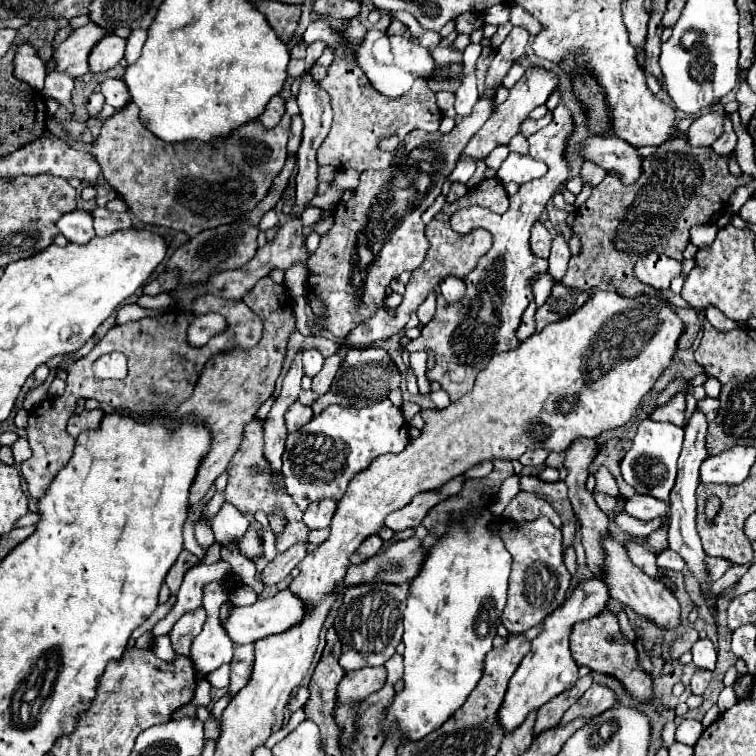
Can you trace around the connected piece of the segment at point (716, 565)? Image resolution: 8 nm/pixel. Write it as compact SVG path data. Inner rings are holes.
M707 558L707 570L709 570L713 580L721 578L731 566L735 566L731 560L725 560L725 558Z

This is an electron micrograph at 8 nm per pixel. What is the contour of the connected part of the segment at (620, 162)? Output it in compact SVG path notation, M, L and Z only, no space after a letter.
M613 132L603 138L591 138L583 144L585 160L599 162L605 170L613 170L621 176L625 186L635 184L643 172L643 156L639 156L637 148L623 142Z

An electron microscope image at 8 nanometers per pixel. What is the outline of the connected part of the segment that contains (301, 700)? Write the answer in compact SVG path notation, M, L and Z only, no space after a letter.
M303 686L303 688L299 688L299 690L295 692L295 696L293 696L293 698L291 698L291 702L289 702L291 712L295 712L297 708L301 708L307 700L309 700L309 688L307 688L307 686Z

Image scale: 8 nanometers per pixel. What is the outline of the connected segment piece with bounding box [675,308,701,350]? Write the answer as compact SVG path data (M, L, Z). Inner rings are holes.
M675 308L679 310L679 316L683 318L687 330L683 334L683 338L679 338L679 350L685 350L685 348L691 348L699 330L701 330L701 320L697 316L697 310L695 308Z

